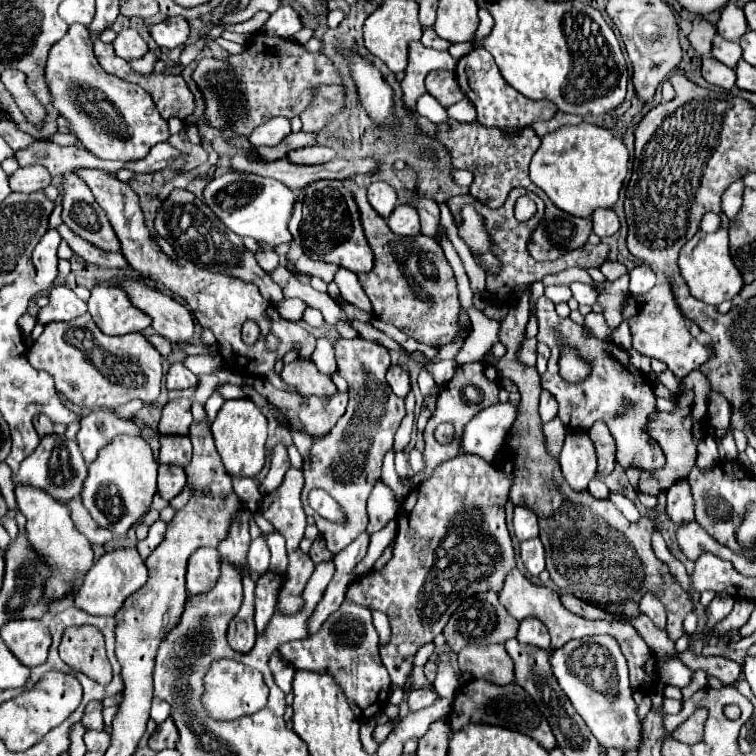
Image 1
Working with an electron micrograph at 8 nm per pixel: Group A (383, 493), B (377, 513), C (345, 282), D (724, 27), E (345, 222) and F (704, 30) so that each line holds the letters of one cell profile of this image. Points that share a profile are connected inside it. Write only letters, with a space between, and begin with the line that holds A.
A B
C
D
E
F

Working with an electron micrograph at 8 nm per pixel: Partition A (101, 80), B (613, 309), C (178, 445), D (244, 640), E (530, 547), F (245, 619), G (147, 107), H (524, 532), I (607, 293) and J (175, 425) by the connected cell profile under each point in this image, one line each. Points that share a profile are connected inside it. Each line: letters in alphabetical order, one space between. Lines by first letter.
A G
B I
C
D F
E
H
J

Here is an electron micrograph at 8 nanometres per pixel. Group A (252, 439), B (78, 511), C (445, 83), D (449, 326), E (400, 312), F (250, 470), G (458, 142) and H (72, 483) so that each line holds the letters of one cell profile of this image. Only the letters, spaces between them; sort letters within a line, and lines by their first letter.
A F
B
C
D E
G
H

